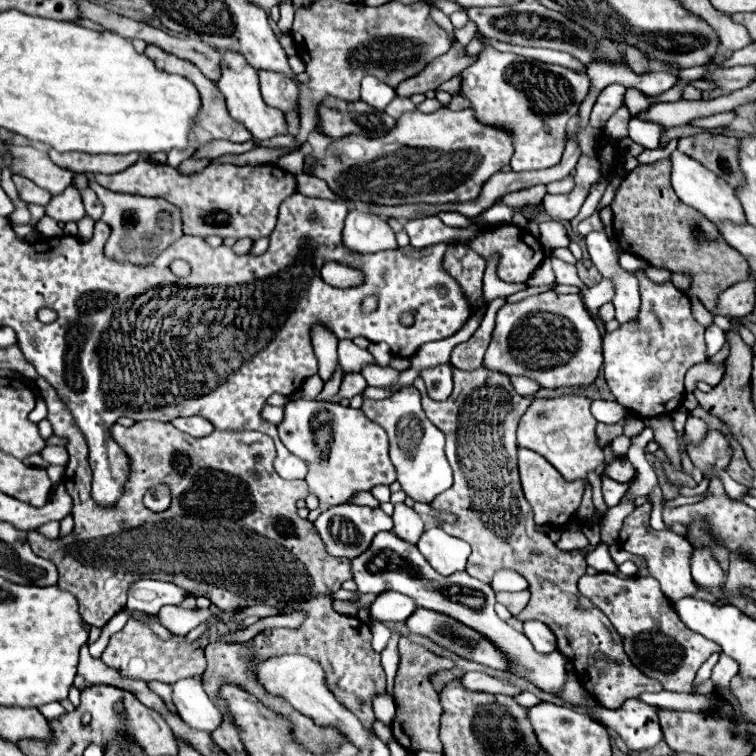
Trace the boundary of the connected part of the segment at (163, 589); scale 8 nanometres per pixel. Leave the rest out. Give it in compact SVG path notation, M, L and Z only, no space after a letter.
M140 579L128 587L128 603L124 611L120 611L108 627L102 629L102 635L110 637L112 633L120 631L128 621L132 611L144 611L156 615L164 605L180 605L190 593L174 583L154 581L154 579Z

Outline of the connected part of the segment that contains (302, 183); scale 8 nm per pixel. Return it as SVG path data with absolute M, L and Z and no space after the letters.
M300 173L300 175L296 175L296 181L298 181L298 191L302 195L308 195L308 197L326 197L326 199L340 199L340 197L336 197L328 189L328 185L322 179L318 179L314 175Z

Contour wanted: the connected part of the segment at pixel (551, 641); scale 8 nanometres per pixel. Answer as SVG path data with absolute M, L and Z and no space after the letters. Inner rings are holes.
M528 621L524 623L524 635L530 639L534 649L538 653L548 653L556 649L556 637L554 633L540 621Z

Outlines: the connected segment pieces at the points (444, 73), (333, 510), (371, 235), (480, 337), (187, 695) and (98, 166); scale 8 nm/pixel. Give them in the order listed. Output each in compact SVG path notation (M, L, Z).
M458 43L448 53L444 53L442 57L436 57L432 63L428 63L422 73L400 83L396 87L396 93L400 97L410 97L414 93L426 93L430 89L436 89L440 83L456 77L460 71L464 71L466 67L476 63L476 59L478 59L478 55L468 55L466 47Z
M346 503L344 507L330 507L328 511L324 511L314 521L314 527L320 533L320 539L326 545L328 555L338 557L338 559L356 559L370 547L372 539L380 531L392 531L394 523L392 523L392 517L388 517L382 509L370 509L370 507Z
M356 207L348 213L344 225L344 245L360 253L378 253L398 249L394 231L384 219L370 213L368 207Z
M498 297L498 299L494 299L494 301L488 303L486 317L480 323L480 327L476 329L476 333L466 343L460 343L460 345L456 345L453 349L450 362L454 367L458 367L462 371L474 371L474 369L482 366L486 349L490 343L490 335L492 335L492 329L494 329L496 311L504 303L506 303L504 297Z
M190 677L176 683L172 701L178 709L178 715L194 729L212 733L222 725L222 711L206 695L200 677Z
M50 149L50 159L74 173L120 173L134 165L140 155L128 153L128 155L84 155L80 151L70 153L58 153Z

